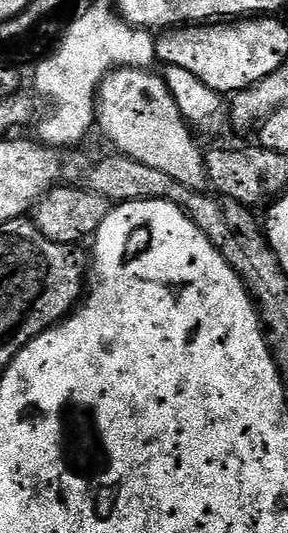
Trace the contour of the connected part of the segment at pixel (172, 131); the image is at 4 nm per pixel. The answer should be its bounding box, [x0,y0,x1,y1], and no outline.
[96,68,207,190]

